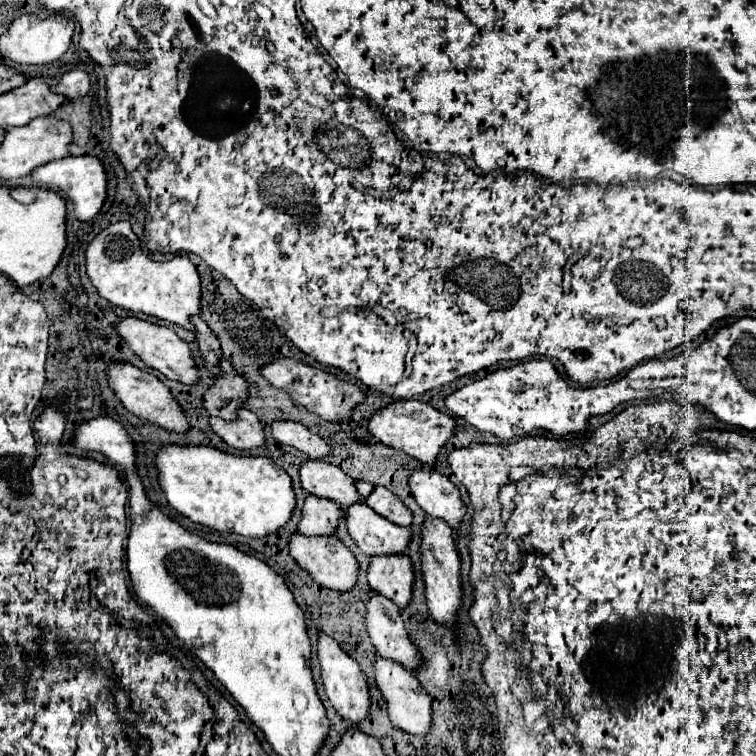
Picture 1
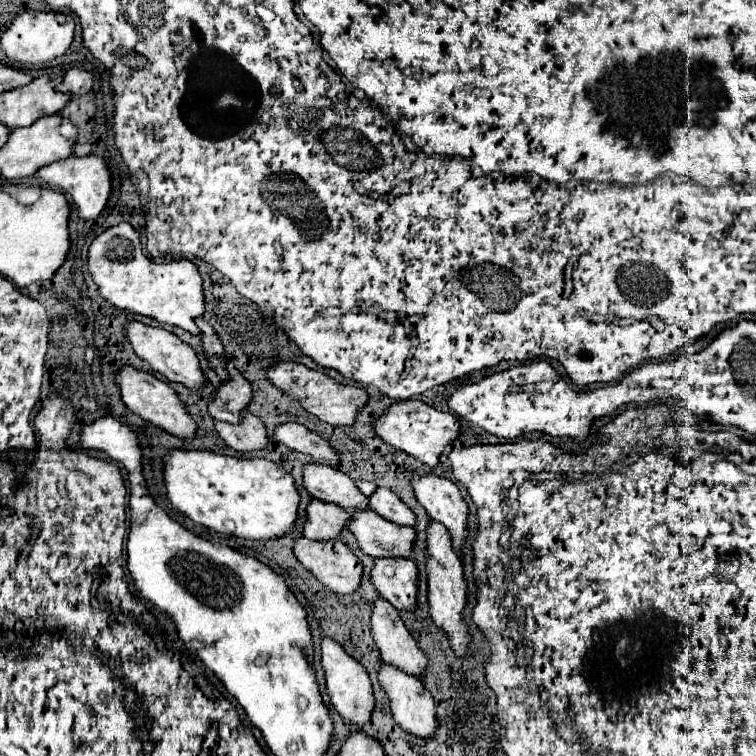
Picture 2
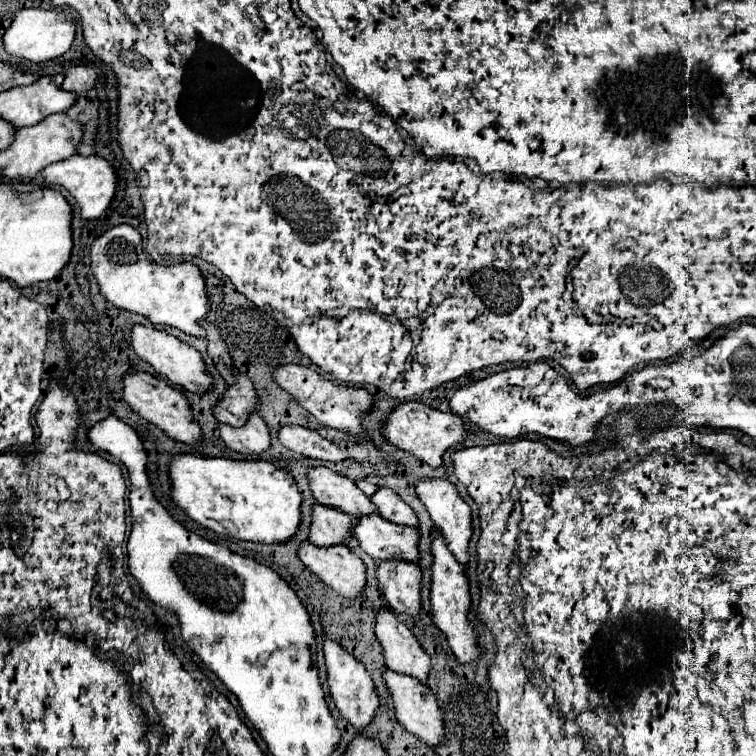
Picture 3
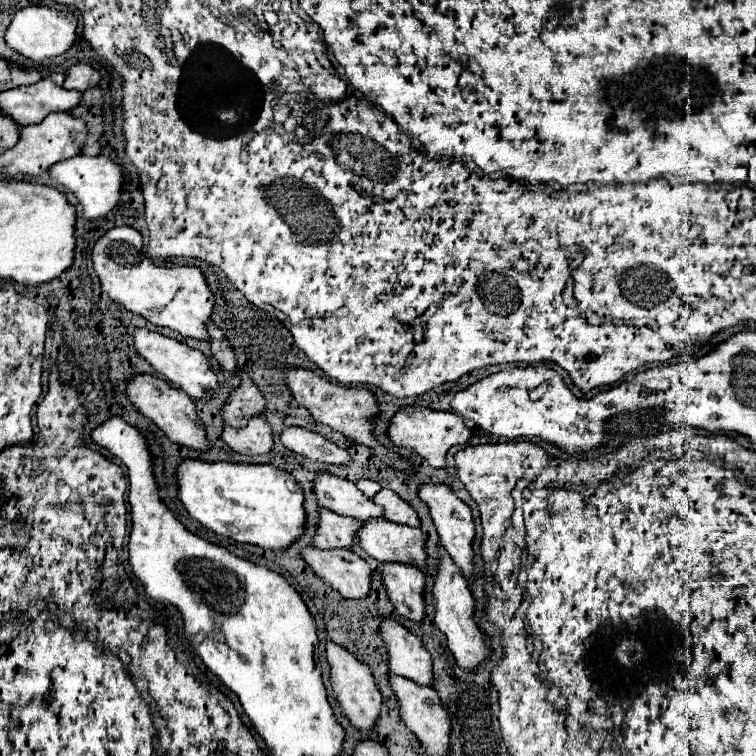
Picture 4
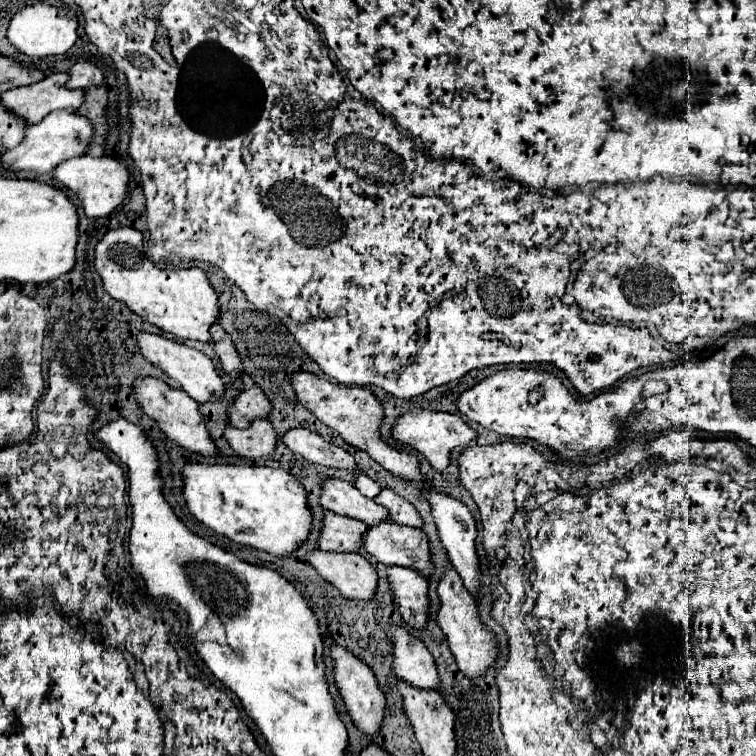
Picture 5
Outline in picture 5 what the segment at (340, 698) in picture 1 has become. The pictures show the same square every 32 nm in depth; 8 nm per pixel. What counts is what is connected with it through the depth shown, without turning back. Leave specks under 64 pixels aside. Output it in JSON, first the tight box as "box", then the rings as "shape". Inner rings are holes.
{"box":[330,644,386,736],"shape":[[[336,644],[330,646],[330,658],[334,662],[334,682],[336,682],[336,688],[340,692],[340,698],[344,702],[346,712],[352,718],[354,726],[360,728],[364,734],[370,734],[370,736],[376,734],[380,724],[382,724],[382,714],[384,714],[386,698],[384,698],[384,692],[380,692],[378,682],[376,682],[372,670],[362,660],[358,660],[348,650],[344,650],[342,646],[336,646]]]}

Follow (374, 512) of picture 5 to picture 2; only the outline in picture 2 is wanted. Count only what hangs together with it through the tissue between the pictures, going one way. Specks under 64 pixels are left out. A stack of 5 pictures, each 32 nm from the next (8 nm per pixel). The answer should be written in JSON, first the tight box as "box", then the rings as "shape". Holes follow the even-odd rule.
{"box":[304,464,368,512],"shape":[[[304,464],[304,488],[318,500],[334,502],[352,512],[354,508],[368,508],[368,498],[356,488],[354,480],[330,464]]]}

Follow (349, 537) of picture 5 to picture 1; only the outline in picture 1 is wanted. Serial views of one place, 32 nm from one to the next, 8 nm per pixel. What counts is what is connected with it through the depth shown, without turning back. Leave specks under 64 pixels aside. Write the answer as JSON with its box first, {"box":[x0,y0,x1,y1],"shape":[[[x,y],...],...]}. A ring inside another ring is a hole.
{"box":[298,494,340,534],"shape":[[[306,494],[304,506],[300,512],[298,532],[302,532],[302,534],[334,534],[338,516],[340,516],[340,510],[332,500],[320,498],[314,494]]]}

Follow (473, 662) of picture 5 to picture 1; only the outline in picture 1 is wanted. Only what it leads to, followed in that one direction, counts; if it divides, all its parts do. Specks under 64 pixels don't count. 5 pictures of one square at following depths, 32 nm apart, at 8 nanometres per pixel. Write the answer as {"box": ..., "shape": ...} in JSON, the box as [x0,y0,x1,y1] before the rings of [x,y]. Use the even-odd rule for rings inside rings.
{"box":[420,518,460,626],"shape":[[[426,518],[422,524],[422,542],[420,542],[420,562],[422,578],[426,584],[426,602],[428,612],[436,622],[452,626],[456,622],[456,610],[460,608],[460,556],[454,548],[452,528],[440,518]]]}

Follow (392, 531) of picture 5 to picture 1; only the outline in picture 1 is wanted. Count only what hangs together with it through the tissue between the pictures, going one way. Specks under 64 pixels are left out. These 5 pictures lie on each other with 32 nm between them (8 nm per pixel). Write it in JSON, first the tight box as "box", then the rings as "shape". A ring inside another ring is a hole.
{"box":[346,502,410,554],"shape":[[[356,502],[346,508],[346,528],[356,546],[368,554],[400,554],[410,540],[410,528],[396,526],[372,512],[366,502]]]}

